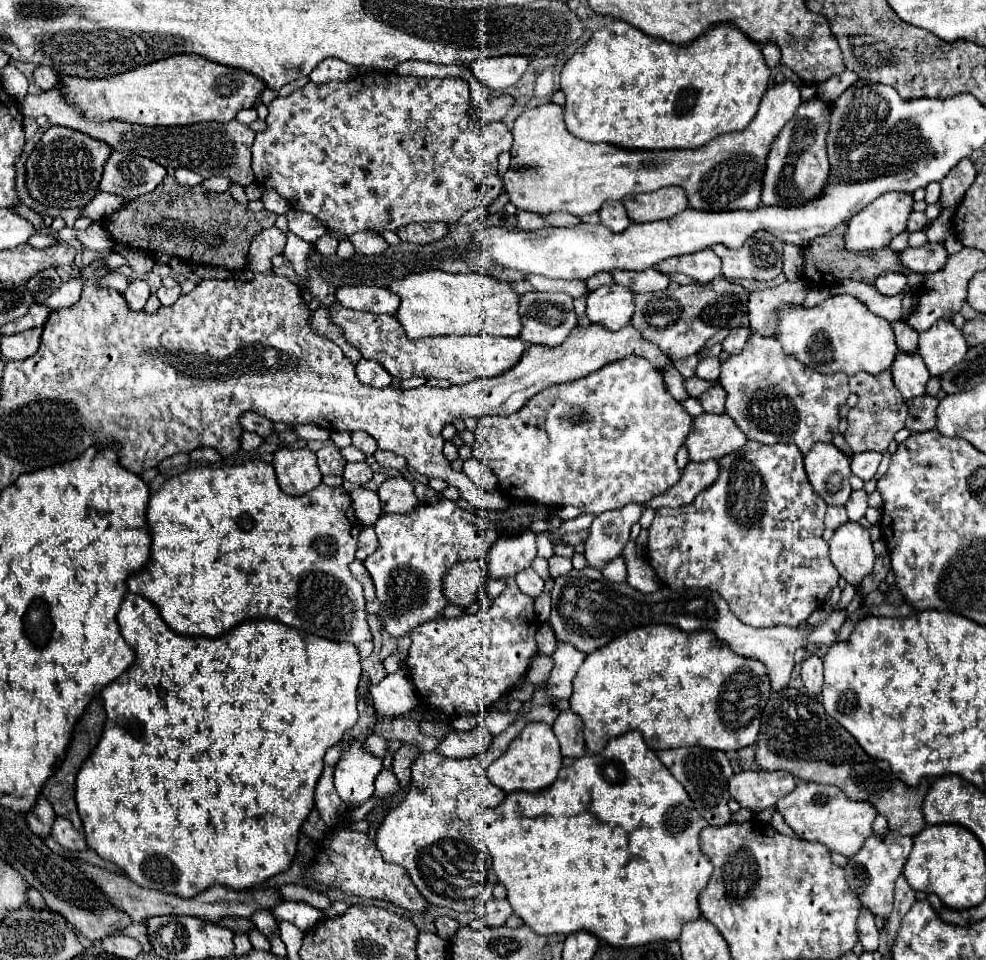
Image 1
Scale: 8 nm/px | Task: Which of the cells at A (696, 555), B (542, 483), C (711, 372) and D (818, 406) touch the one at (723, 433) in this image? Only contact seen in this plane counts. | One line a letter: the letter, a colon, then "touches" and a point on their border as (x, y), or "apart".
A: touches (735, 451)
B: touches (689, 431)
C: apart
D: touches (737, 425)

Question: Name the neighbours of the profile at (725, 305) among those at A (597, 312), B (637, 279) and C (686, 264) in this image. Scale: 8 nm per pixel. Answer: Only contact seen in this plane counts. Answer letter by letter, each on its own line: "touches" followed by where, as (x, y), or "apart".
A: touches (634, 308)
B: touches (651, 292)
C: touches (710, 280)

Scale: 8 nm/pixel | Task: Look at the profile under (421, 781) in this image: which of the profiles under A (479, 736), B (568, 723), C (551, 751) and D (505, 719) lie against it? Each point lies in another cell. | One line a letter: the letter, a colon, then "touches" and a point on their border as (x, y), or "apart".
A: touches (465, 757)
B: touches (556, 718)
C: touches (505, 751)
D: touches (505, 729)

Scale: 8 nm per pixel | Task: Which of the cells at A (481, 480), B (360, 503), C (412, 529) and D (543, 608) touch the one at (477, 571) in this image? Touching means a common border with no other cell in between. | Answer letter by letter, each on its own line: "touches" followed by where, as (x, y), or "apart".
A: apart
B: apart
C: touches (449, 569)
D: apart

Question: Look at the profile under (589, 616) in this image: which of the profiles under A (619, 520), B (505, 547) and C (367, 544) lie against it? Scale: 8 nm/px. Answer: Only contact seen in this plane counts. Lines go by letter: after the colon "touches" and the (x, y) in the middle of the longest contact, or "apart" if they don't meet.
A: touches (594, 567)
B: apart
C: apart

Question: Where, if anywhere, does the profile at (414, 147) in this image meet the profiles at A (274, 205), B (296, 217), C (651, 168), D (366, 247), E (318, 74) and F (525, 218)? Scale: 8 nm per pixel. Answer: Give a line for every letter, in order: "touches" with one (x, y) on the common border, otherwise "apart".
A: touches (280, 195)
B: touches (311, 215)
C: touches (512, 139)
D: touches (366, 231)
E: touches (332, 80)
F: apart

